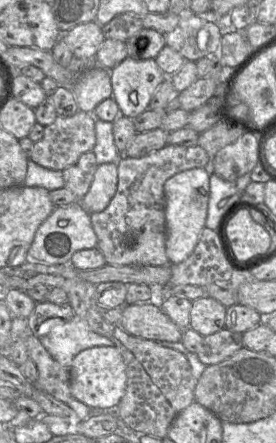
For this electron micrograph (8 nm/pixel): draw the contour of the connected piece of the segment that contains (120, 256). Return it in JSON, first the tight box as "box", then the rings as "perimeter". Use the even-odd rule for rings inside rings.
{"box":[91,145,210,265],"perimeter":[[[165,145],[140,158],[121,156],[117,163],[116,193],[102,212],[91,213],[97,248],[106,264],[169,265],[166,255],[166,218],[164,184],[173,175],[193,168],[203,168],[210,162],[209,154],[200,146]]]}

